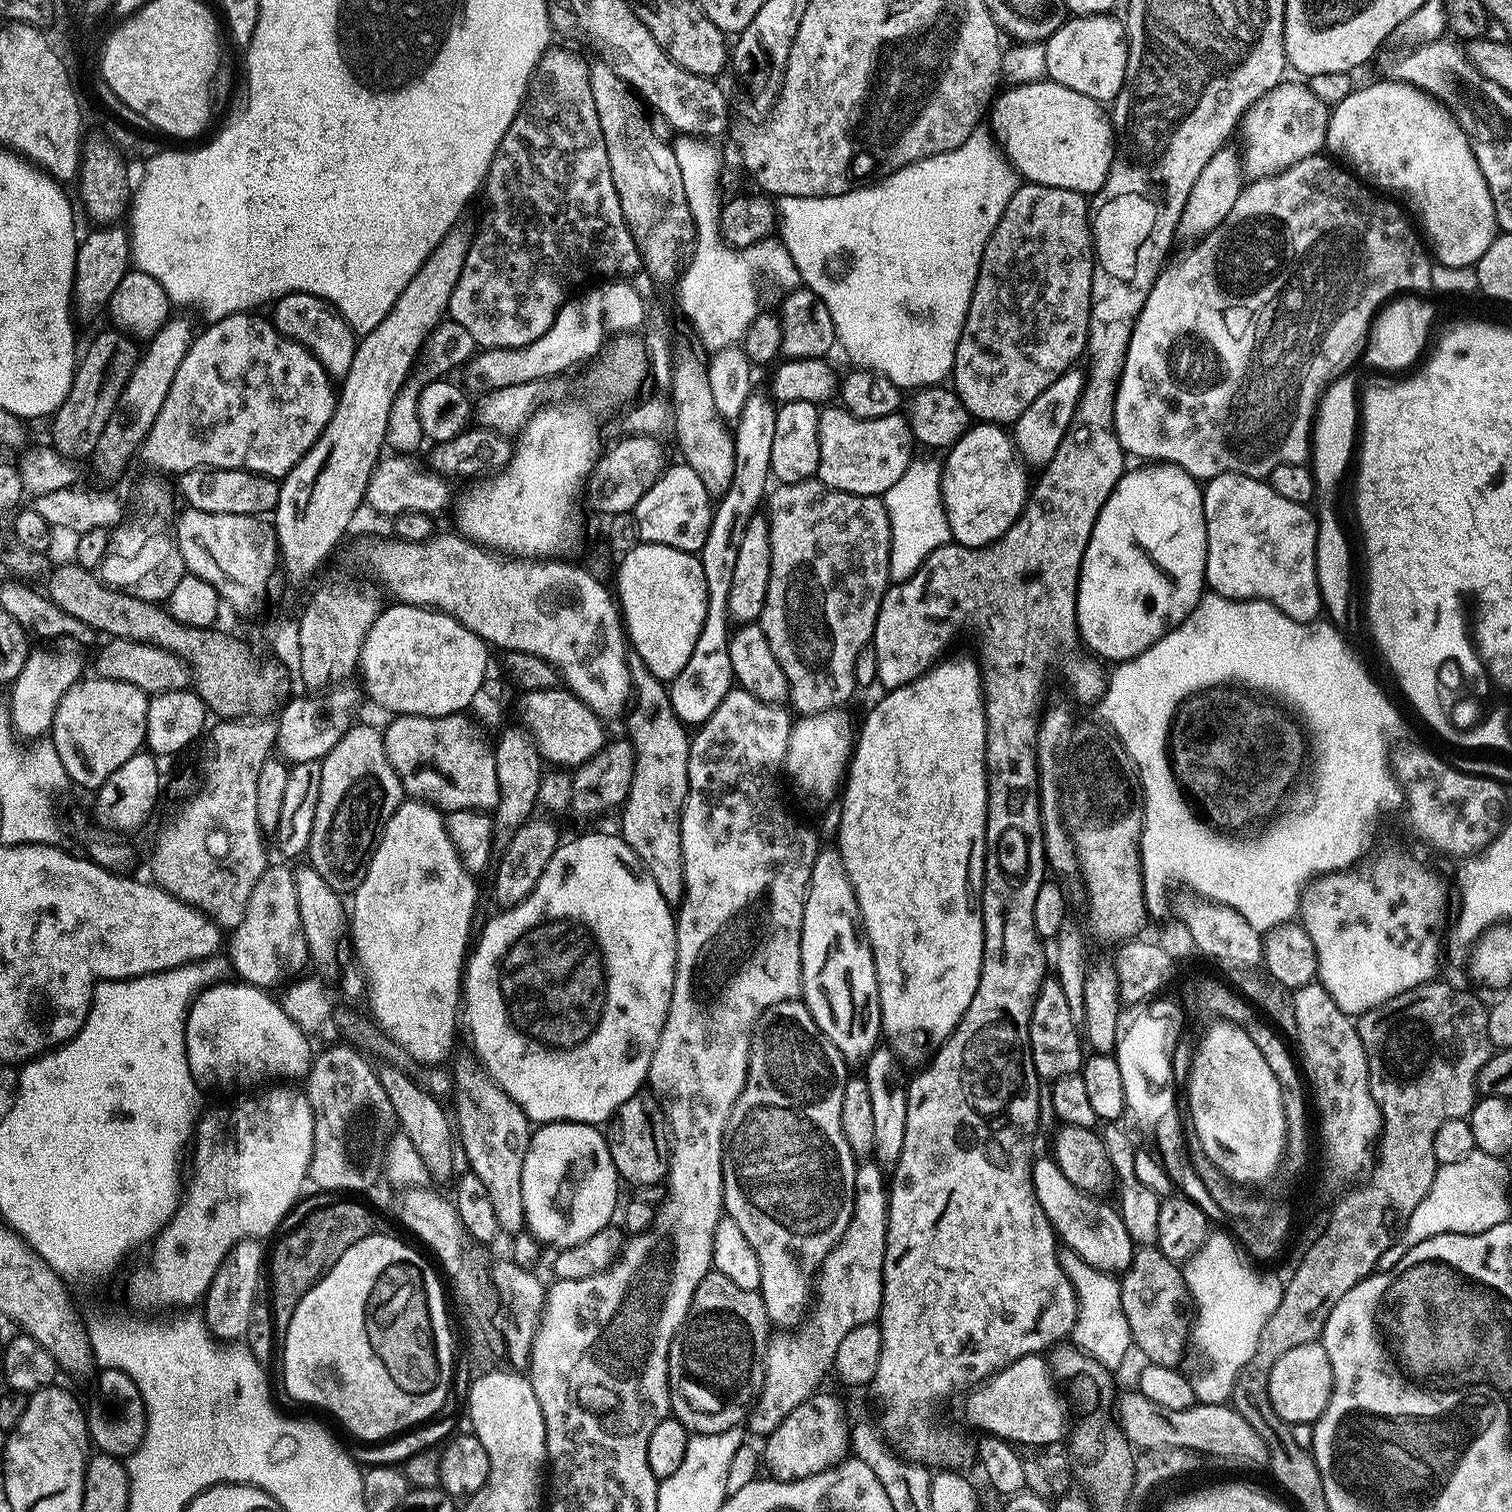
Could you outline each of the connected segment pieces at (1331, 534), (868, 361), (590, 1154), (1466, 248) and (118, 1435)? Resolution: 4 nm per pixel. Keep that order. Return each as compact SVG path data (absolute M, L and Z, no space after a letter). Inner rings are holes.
M1352 374L1335 380L1320 398L1317 416L1310 441L1310 467L1316 479L1318 493L1318 523L1316 526L1316 577L1320 587L1320 603L1333 621L1344 620L1352 604L1352 548L1348 536L1336 517L1336 495L1340 483L1348 472L1348 463L1353 463L1358 448L1358 392Z
M972 135L949 152L934 154L930 158L922 158L910 166L897 172L889 172L877 179L877 184L853 187L851 192L841 196L782 196L778 200L778 236L783 244L852 244L852 311L846 318L848 324L848 341L846 348L852 354L847 358L856 368L867 368L890 378L902 390L915 390L925 386L940 386L951 377L954 366L954 354L958 346L958 338L962 334L962 326L966 322L966 314L970 310L970 298L974 294L974 286L978 278L978 270L982 262L982 254L986 250L986 242L994 234L1002 214L1006 210L1008 200L1014 198L1022 180L1015 168L1008 163L1001 149L995 143L983 144L979 135ZM868 276L880 276L880 284L876 288L860 288L860 284L868 284ZM860 292L876 292L876 296L860 296Z
M557 1122L539 1125L531 1133L522 1166L522 1202L527 1229L541 1245L553 1244L556 1250L569 1248L578 1242L586 1242L586 1238L613 1223L612 1215L618 1212L616 1199L620 1196L622 1184L610 1158L605 1133L600 1131L599 1127L590 1124Z
M1401 82L1387 83L1357 87L1335 104L1328 118L1328 133L1324 139L1327 151L1373 189L1393 197L1401 196L1396 198L1403 201L1422 232L1424 227L1423 235L1437 265L1449 270L1472 268L1480 261L1482 254L1490 250L1497 238L1498 227L1491 192L1471 152L1468 136L1460 129L1460 123L1453 119L1452 113L1421 88Z
M106 1368L96 1380L96 1397L86 1404L84 1417L88 1423L88 1438L106 1456L127 1458L144 1441L148 1415L144 1413L144 1399L136 1383L117 1368Z

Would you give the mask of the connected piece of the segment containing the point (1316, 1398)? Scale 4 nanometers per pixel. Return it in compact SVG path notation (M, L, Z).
M1320 1342L1294 1346L1294 1350L1286 1350L1286 1354L1282 1354L1282 1358L1278 1358L1278 1362L1272 1367L1268 1383L1270 1402L1276 1413L1289 1426L1312 1424L1319 1420L1326 1410L1328 1399L1332 1396L1332 1386L1330 1358Z

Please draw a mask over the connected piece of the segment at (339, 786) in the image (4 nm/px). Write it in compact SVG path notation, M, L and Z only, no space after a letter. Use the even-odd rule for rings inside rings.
M353 723L348 733L320 761L320 769L322 782L318 790L314 830L310 834L306 860L312 868L318 870L318 874L322 874L322 878L326 878L328 885L338 894L352 894L362 878L366 878L366 870L384 836L386 822L400 807L406 793L400 785L398 774L386 758L384 733L372 724Z

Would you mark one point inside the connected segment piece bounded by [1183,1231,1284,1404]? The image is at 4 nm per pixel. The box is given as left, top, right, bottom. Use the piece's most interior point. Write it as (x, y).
(1235, 1301)

